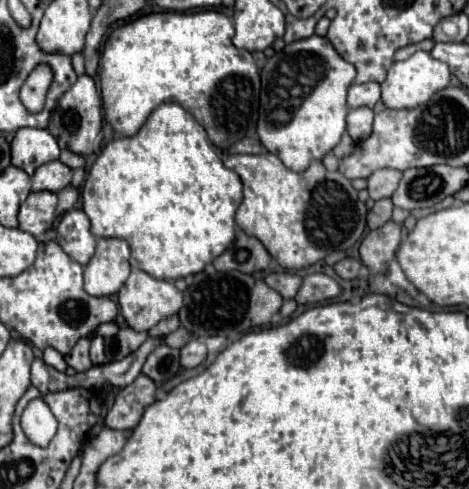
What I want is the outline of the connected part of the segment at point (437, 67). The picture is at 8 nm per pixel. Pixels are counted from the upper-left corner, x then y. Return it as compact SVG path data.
M416 51L406 61L396 61L386 81L382 83L382 101L390 109L416 109L420 103L426 103L434 93L450 85L450 69L446 63L434 59L426 51Z

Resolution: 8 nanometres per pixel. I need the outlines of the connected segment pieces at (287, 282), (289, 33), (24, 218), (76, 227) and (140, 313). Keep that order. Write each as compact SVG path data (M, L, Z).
M270 273L264 281L268 287L278 291L284 299L292 299L296 295L298 287L302 285L302 277L298 277L294 273Z
M284 13L286 15L286 33L284 33L284 41L286 43L292 43L296 39L304 39L308 35L312 35L312 21L308 19L300 19L300 17L294 17L292 13Z
M50 191L30 193L28 199L20 205L20 213L18 213L20 229L34 235L36 239L42 239L44 231L54 221L56 203L58 203L56 193L50 193Z
M72 209L58 223L60 247L80 265L86 265L96 251L96 237L90 233L90 221L84 211Z
M134 269L130 273L130 277L126 279L126 283L122 285L120 293L118 293L118 303L120 303L120 311L122 317L126 319L126 323L134 329L134 331L148 331L150 327L154 327L160 319L176 315L182 307L182 291L176 289L174 281L166 281L166 279L154 279L148 273Z

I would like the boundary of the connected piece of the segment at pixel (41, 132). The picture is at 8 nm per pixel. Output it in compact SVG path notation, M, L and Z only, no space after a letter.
M24 127L14 133L12 139L12 165L24 169L28 175L36 171L36 167L58 159L60 149L56 139L48 129L30 129Z

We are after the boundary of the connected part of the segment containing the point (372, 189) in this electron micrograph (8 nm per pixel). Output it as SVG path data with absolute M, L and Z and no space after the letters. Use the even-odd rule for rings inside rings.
M380 169L380 171L374 171L370 177L368 177L368 193L374 201L378 199L384 199L384 197L390 197L398 183L400 183L400 177L402 173L396 171L396 169Z

